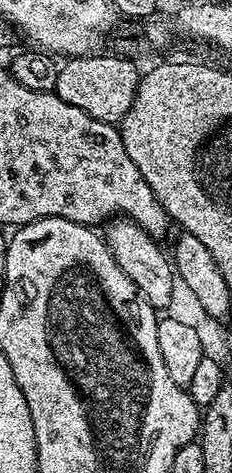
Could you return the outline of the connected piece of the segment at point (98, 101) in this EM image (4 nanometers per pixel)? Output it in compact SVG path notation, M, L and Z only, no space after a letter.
M109 51L94 54L93 57L72 57L63 60L58 67L54 92L64 103L80 107L92 119L117 126L128 115L132 99L136 99L140 69L126 57L113 57Z

